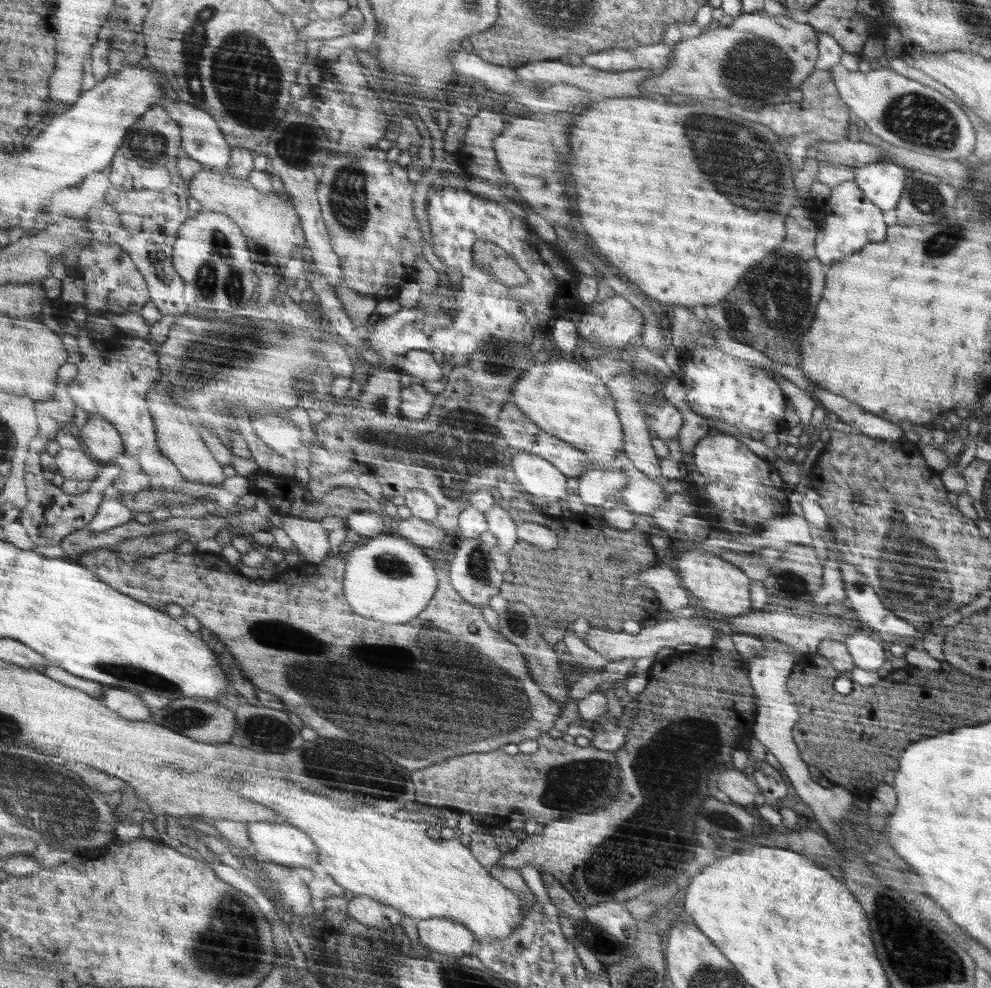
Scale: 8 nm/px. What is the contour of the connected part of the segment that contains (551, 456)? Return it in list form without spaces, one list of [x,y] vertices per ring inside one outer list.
[[[542,429],[536,433],[536,441],[527,450],[540,458],[548,459],[569,477],[582,476],[588,470],[589,457],[582,450],[578,450],[572,444],[562,442],[561,438],[553,434],[546,434]]]

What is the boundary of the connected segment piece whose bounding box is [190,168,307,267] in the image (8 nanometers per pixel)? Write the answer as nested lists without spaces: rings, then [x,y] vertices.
[[[204,168],[196,174],[190,184],[190,191],[193,198],[202,205],[202,209],[230,215],[242,227],[244,235],[248,235],[253,245],[262,246],[266,250],[268,264],[282,264],[284,267],[297,246],[307,246],[300,216],[296,214],[294,202],[288,197],[286,190],[260,194],[247,180],[224,175],[220,170]]]

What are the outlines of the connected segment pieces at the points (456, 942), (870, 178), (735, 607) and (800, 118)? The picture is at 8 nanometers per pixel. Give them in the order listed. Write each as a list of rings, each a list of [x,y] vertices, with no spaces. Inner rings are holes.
[[[430,917],[416,921],[418,938],[432,950],[461,957],[476,942],[474,934],[460,922],[442,917]]]
[[[884,160],[854,168],[854,180],[883,211],[894,210],[906,189],[906,168]]]
[[[694,548],[681,549],[674,561],[678,572],[682,575],[681,586],[690,595],[700,599],[701,612],[711,610],[720,612],[724,618],[739,618],[742,614],[753,611],[752,602],[750,602],[750,582],[752,580],[740,568],[720,560],[717,556],[704,554],[699,548],[696,550]]]
[[[817,71],[811,78],[803,82],[799,87],[802,91],[802,102],[786,102],[780,106],[770,106],[768,110],[760,112],[750,112],[750,120],[756,120],[764,126],[772,126],[776,134],[780,136],[798,136],[798,134],[814,131],[826,140],[836,143],[842,140],[847,142],[848,138],[848,106],[840,100],[836,88],[834,88],[834,79],[829,71]]]

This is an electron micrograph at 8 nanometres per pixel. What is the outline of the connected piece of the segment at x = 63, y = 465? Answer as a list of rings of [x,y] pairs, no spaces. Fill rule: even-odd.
[[[61,449],[57,454],[60,473],[67,479],[90,480],[94,482],[100,476],[102,464],[94,462],[88,450]]]

